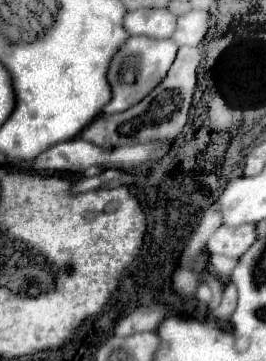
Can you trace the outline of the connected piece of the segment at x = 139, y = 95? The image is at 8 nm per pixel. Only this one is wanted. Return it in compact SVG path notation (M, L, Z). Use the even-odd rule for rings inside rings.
M130 37L126 45L114 55L108 81L112 85L112 101L104 107L104 113L120 113L128 107L140 103L168 73L172 61L176 59L178 45L172 39L152 39L152 37Z

